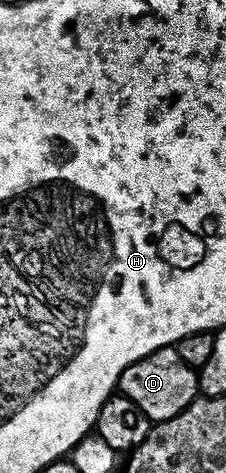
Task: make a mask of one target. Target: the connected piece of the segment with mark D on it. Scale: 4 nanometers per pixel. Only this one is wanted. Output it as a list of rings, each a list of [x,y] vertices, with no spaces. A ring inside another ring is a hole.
[[[175,346],[163,347],[131,365],[120,374],[119,394],[125,395],[153,424],[174,418],[198,399],[198,375],[182,357],[178,357]]]

